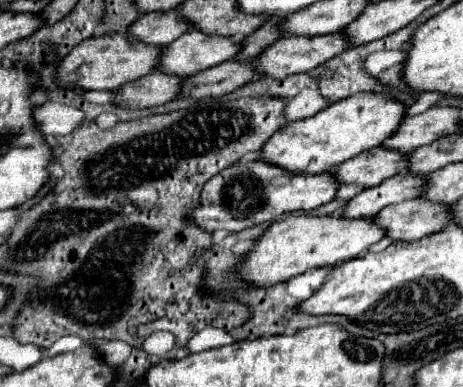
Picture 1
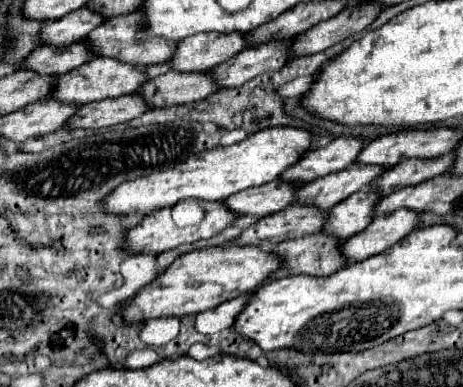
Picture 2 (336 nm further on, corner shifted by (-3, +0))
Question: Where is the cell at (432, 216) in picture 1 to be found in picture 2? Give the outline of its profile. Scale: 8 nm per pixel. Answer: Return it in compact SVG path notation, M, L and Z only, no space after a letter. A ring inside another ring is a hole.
M319 232L281 242L273 248L273 252L281 258L285 268L293 270L293 274L329 276L331 272L347 266L343 256L339 256L341 242L343 240Z

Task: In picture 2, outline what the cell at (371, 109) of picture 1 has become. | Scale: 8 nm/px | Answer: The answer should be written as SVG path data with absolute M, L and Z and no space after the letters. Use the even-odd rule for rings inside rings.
M289 126L259 130L233 146L225 146L225 148L217 146L217 148L199 152L195 156L189 156L187 160L175 164L169 170L151 172L147 176L139 176L137 180L119 184L101 200L103 212L115 214L115 216L129 216L137 212L137 214L149 216L161 208L175 206L183 198L223 202L227 196L235 192L277 180L279 172L287 170L295 160L299 160L299 156L303 156L303 152L307 152L309 142L311 142L309 132L289 128Z

